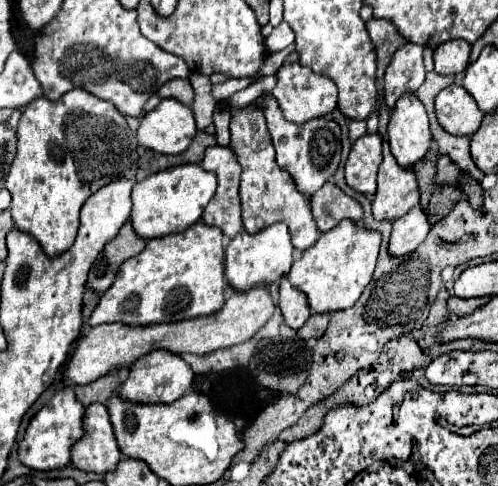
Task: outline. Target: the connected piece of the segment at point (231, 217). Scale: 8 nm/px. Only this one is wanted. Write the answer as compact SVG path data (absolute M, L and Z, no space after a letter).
M212 145L204 153L202 167L214 171L218 177L218 189L210 203L204 209L204 221L208 225L216 225L230 239L242 231L240 219L240 199L238 199L238 183L240 183L240 163L232 147Z

